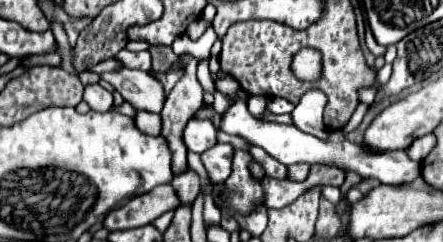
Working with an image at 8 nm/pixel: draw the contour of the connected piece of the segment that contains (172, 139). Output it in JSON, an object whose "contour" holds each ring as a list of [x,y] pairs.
{"contour":[[[187,60],[187,62],[189,66],[185,68],[185,74],[175,84],[175,88],[169,92],[163,104],[163,114],[161,114],[161,122],[163,122],[161,136],[167,138],[167,144],[173,156],[171,158],[173,176],[189,170],[187,148],[183,146],[181,134],[183,134],[183,126],[187,124],[187,120],[193,118],[193,114],[203,106],[203,90],[195,76],[197,64],[193,64],[193,60]]]}

